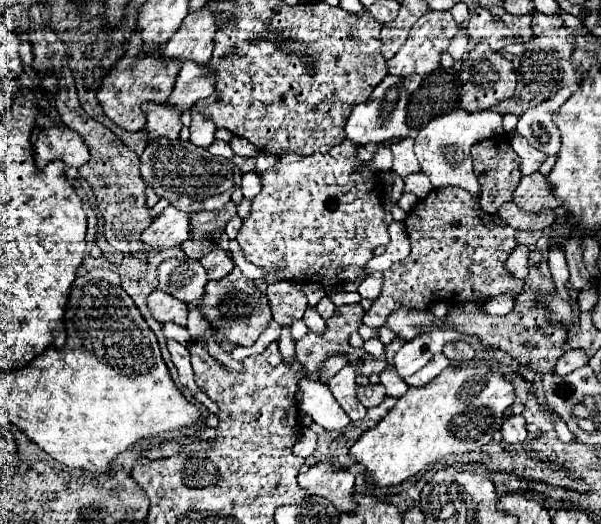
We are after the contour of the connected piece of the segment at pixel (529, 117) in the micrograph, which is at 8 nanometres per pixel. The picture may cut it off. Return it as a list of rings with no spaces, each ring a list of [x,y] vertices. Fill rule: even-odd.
[[[569,89],[557,91],[551,99],[539,103],[533,109],[527,109],[515,127],[519,135],[523,135],[535,149],[543,151],[545,155],[557,155],[561,147],[559,129],[553,123],[553,113],[569,99]]]

